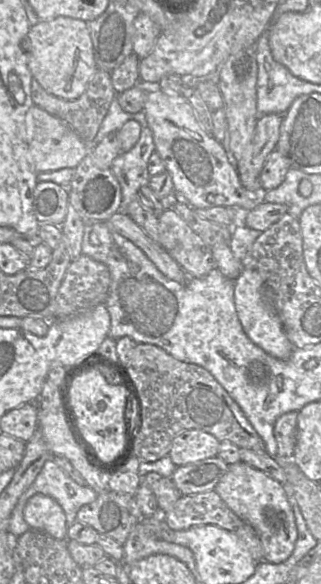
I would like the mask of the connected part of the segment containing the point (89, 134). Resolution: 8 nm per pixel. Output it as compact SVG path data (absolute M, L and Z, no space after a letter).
M102 69L97 70L85 92L76 100L66 100L48 93L34 78L31 85L31 96L34 104L67 123L84 142L94 140L111 102L117 95L119 94L112 85L110 73Z

